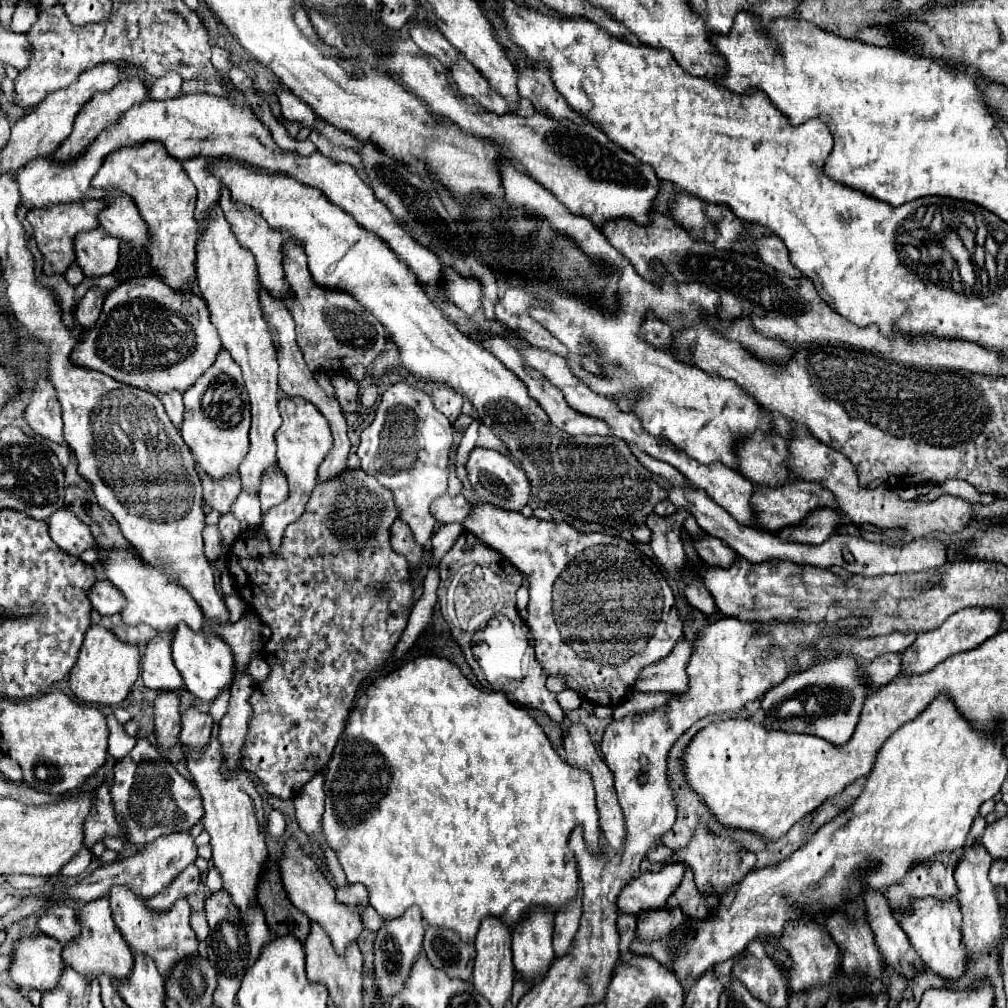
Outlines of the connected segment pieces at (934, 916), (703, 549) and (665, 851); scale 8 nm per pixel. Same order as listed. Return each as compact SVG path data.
M923 899L921 903L913 905L913 913L909 919L897 917L903 931L911 939L915 951L919 953L923 965L941 975L947 983L955 983L963 973L967 965L967 955L963 947L963 935L961 935L961 911L955 903L937 903L935 899Z
M703 535L703 539L695 543L695 549L697 549L699 557L707 565L713 565L713 567L725 567L727 569L733 565L733 561L739 559L739 555L725 541L709 537L709 535Z
M659 845L653 851L649 851L649 861L651 863L657 863L657 865L665 865L671 859L671 855L673 855L673 851L669 847Z

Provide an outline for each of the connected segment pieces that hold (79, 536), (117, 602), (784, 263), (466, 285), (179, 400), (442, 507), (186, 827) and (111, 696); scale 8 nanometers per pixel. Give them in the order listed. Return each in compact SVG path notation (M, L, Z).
M67 509L57 511L57 515L53 515L53 519L49 519L47 523L51 539L71 555L81 555L95 543L91 529Z
M99 579L93 589L89 589L89 601L101 615L117 615L125 609L125 595L107 579Z
M775 235L771 237L761 237L757 243L755 243L755 251L759 253L761 261L767 263L769 267L793 277L793 279L799 279L803 277L801 271L797 271L797 267L793 267L791 259L789 259L789 251L787 247L781 243L781 239L777 239Z
M445 267L445 279L447 279L445 297L449 297L467 315L473 315L477 309L481 309L481 291L479 291L477 283L473 283L473 279L453 275L453 271L449 271L449 267Z
M171 391L165 395L159 395L159 399L163 401L165 411L167 411L169 419L173 421L173 425L179 427L183 421L183 395L179 391Z
M443 495L437 503L433 503L433 515L439 523L451 523L451 521L463 523L471 515L471 503L463 495L455 499Z
M137 739L135 749L117 761L111 791L117 799L117 807L121 807L121 815L125 815L129 841L135 845L147 845L163 835L191 831L203 819L203 799L199 791L191 781L181 777L147 739Z
M91 625L89 631L85 633L79 659L69 673L69 685L73 695L89 705L121 703L129 695L135 679L139 677L139 659L141 653L137 645L119 641L107 627Z

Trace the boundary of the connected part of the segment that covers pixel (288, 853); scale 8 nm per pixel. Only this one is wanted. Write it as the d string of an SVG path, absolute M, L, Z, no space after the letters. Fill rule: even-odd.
M289 839L285 843L285 859L281 861L281 879L283 879L283 887L291 899L291 903L301 911L305 913L311 921L319 923L333 947L335 947L335 953L337 955L345 955L347 947L351 943L355 943L363 931L363 921L361 921L361 915L355 907L347 907L347 905L341 905L337 903L335 899L335 889L331 887L331 883L323 877L323 873L319 871L319 867L315 865L313 859L309 859L297 845L297 841Z

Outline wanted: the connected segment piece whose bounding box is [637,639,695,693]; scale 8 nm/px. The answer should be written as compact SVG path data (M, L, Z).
M681 639L677 643L677 647L673 649L673 653L669 657L665 657L665 661L655 663L653 667L645 667L645 671L641 673L641 679L637 679L637 691L643 691L643 693L667 693L667 691L669 693L681 693L681 691L687 691L689 677L687 677L685 667L687 667L693 651L695 651L695 643Z

